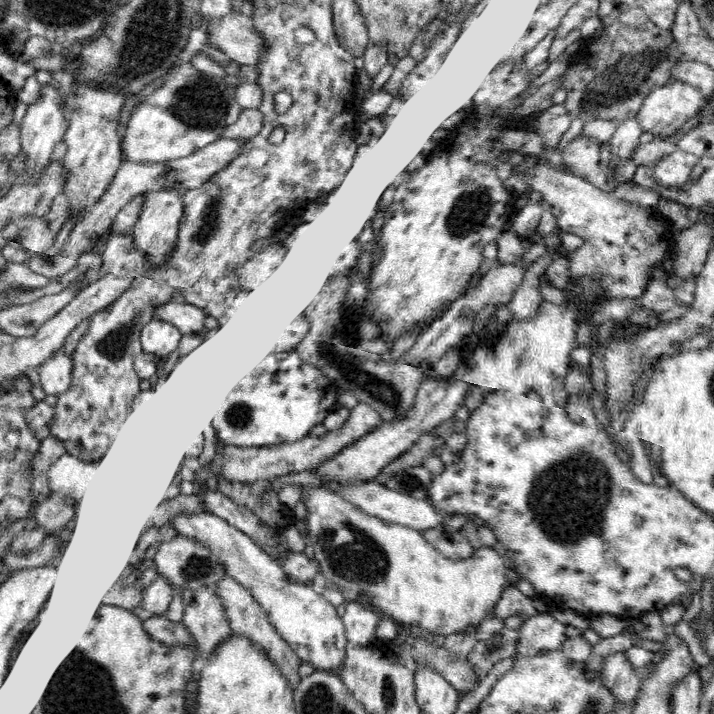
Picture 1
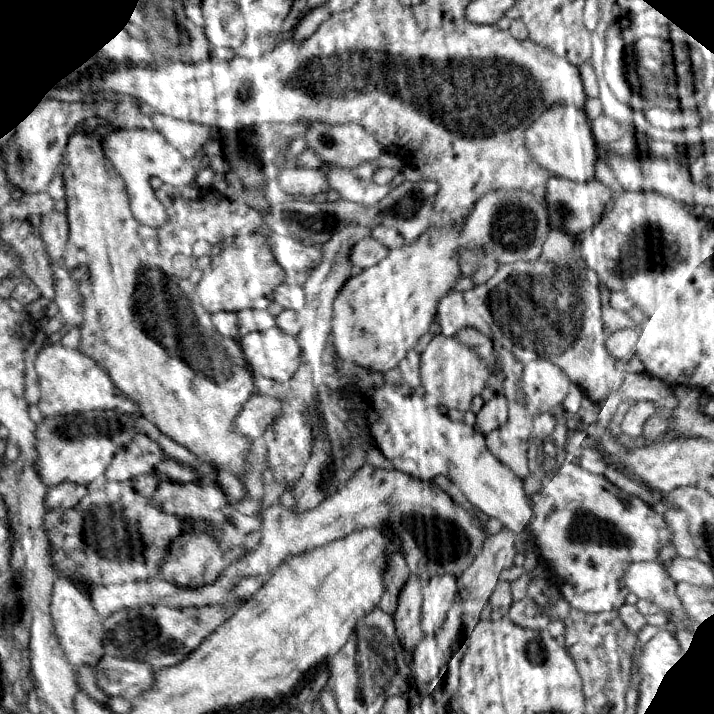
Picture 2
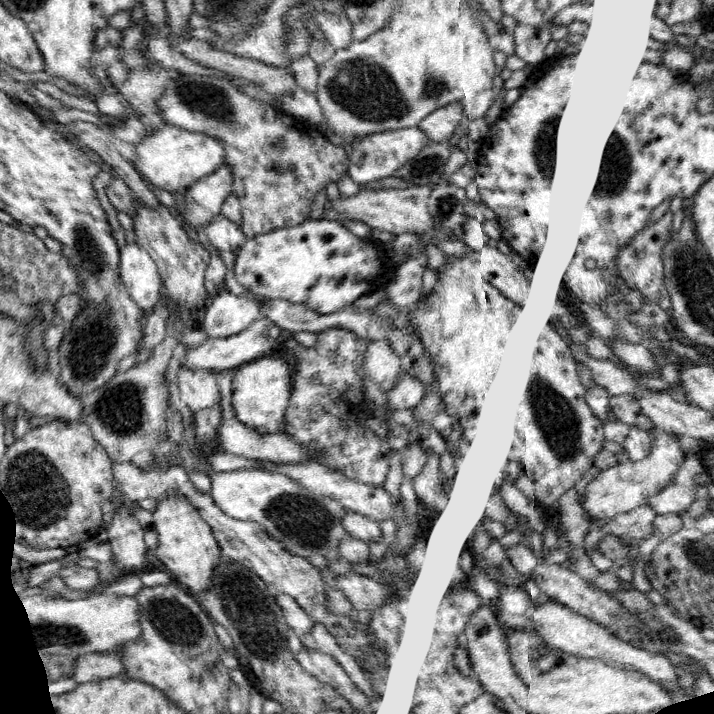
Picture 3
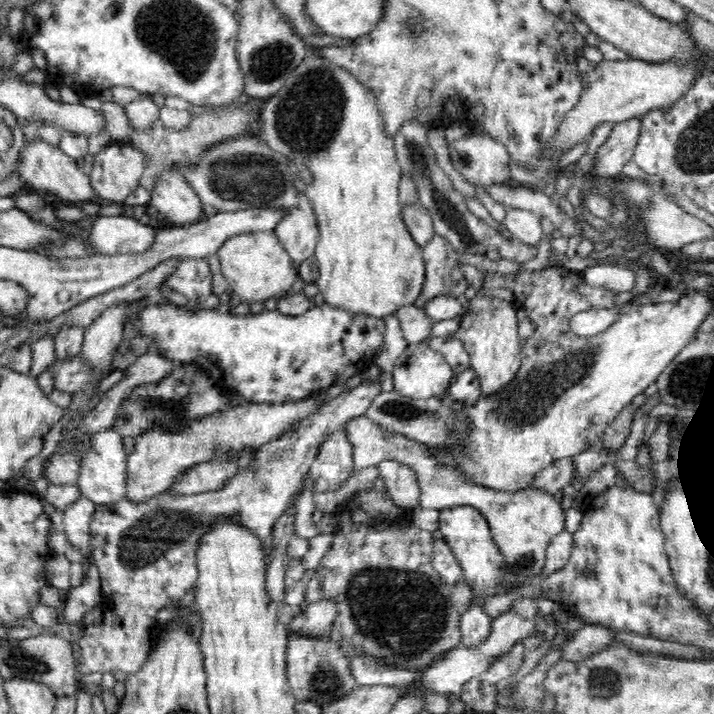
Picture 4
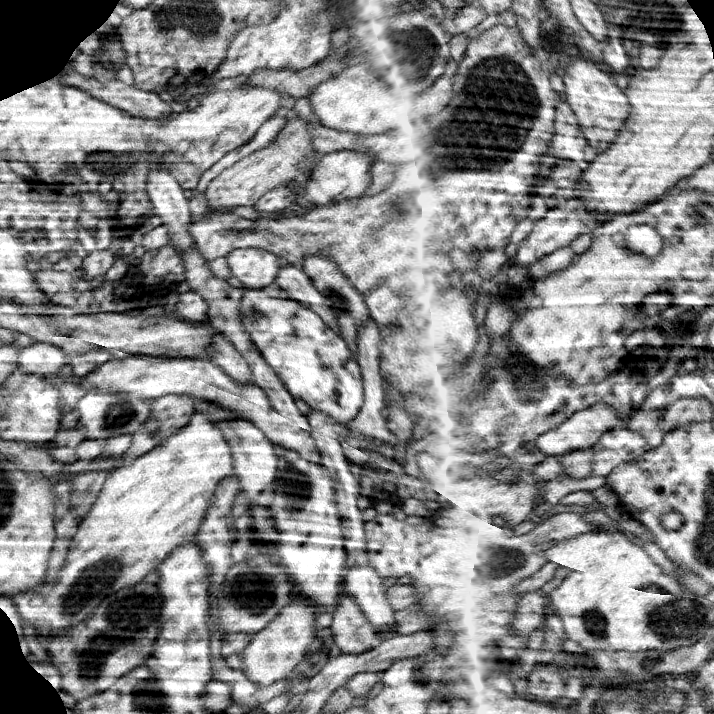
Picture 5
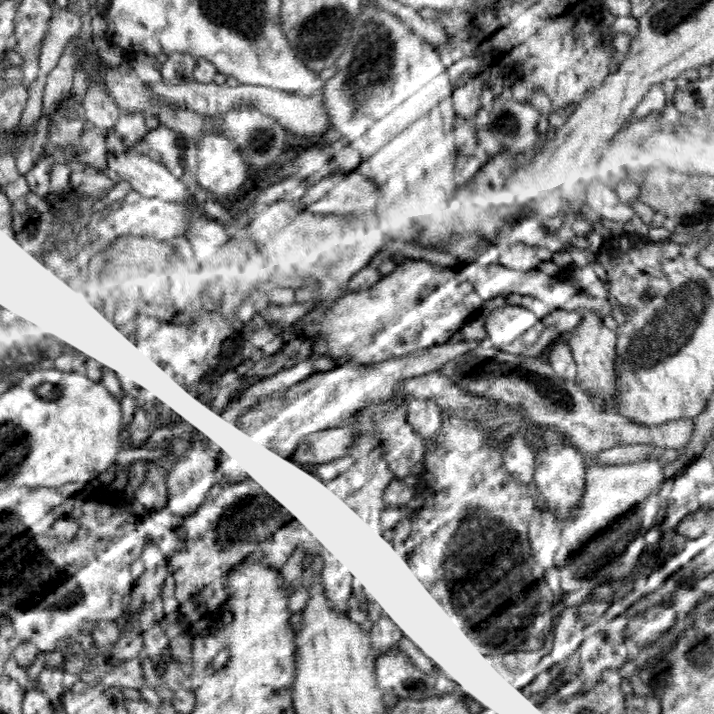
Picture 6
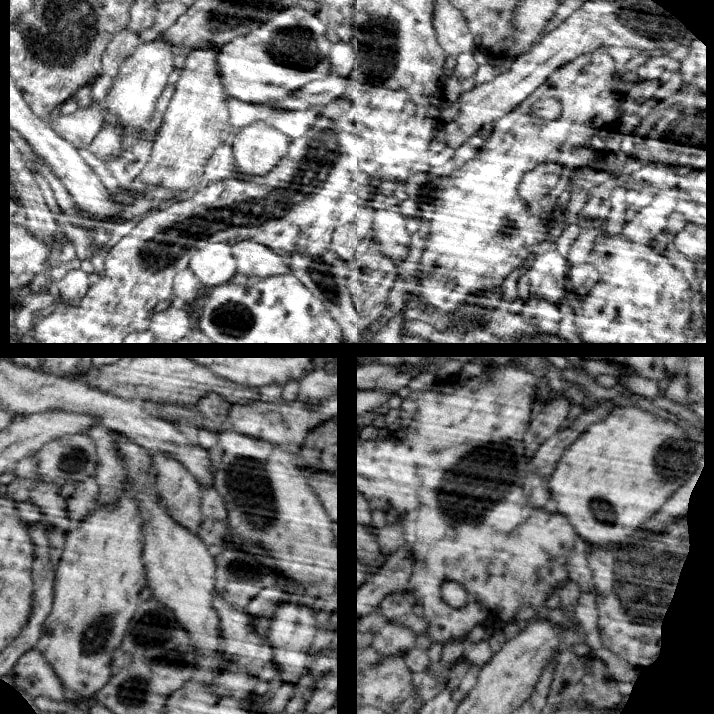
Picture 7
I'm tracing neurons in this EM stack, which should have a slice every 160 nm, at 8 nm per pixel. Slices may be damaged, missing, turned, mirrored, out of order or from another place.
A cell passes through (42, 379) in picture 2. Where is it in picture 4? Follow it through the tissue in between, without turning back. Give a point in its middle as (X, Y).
(521, 525)

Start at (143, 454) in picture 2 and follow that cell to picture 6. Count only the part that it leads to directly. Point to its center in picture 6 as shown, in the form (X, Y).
(545, 535)

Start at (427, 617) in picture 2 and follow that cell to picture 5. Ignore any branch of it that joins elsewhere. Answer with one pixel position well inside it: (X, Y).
(582, 429)

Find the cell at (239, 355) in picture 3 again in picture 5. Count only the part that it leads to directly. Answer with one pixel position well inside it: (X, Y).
(294, 282)

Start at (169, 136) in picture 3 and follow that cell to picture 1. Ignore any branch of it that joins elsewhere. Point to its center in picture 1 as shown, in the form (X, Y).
(309, 624)

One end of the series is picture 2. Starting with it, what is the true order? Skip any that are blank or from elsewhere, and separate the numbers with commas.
2, 4, 6, 5, 7, 1, 3

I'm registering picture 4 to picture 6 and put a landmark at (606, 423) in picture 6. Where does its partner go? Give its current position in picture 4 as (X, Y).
(501, 459)

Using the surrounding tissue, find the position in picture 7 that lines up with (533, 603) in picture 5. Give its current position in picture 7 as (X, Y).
(534, 501)

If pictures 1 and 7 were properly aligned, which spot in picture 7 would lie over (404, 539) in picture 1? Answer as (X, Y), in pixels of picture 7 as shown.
(304, 514)

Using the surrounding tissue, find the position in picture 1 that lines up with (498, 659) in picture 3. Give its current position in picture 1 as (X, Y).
(362, 3)

